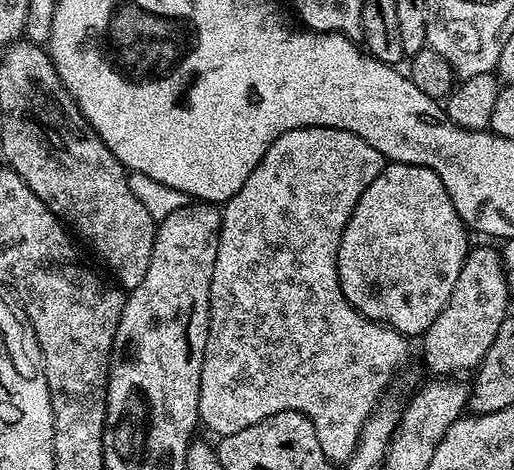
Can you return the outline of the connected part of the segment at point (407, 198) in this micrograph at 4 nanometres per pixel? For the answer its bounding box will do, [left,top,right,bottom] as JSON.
[337,163,471,338]

